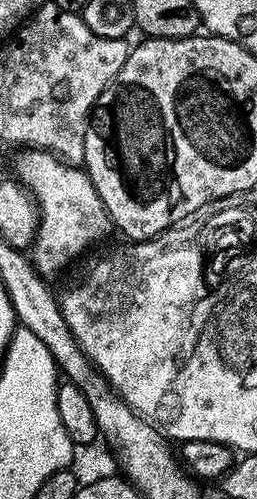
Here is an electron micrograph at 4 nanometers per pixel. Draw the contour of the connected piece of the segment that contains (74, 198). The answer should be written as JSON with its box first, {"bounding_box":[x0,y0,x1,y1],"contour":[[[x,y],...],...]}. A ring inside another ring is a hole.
{"bounding_box":[19,148,110,276],"contour":[[[24,148],[19,152],[19,181],[38,207],[36,241],[30,247],[30,257],[41,274],[51,276],[63,266],[70,265],[91,242],[98,241],[110,230],[110,219],[94,184],[83,169],[46,150]]]}

